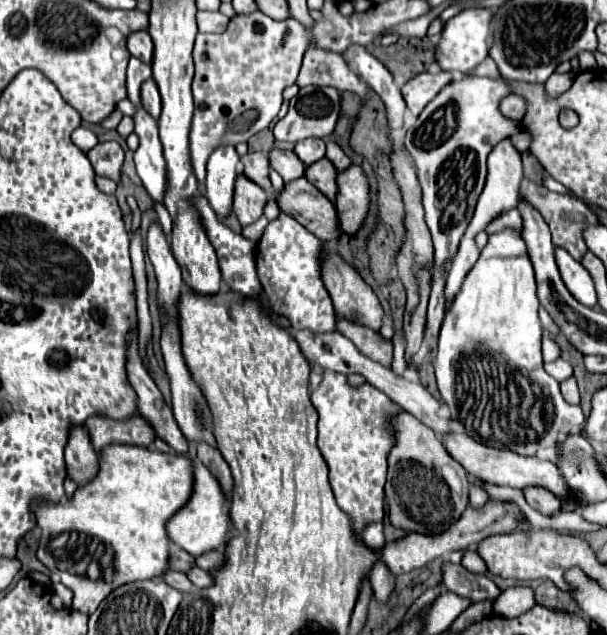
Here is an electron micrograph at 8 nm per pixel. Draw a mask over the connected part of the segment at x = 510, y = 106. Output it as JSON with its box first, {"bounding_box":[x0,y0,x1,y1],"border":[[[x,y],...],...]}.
{"bounding_box":[500,94,528,122],"border":[[[510,94],[510,96],[506,96],[504,102],[500,104],[500,110],[502,110],[502,114],[506,114],[508,118],[514,118],[514,120],[520,122],[520,120],[524,118],[524,114],[526,114],[526,106],[528,106],[526,98],[522,98],[522,96],[518,96],[518,94]]]}

